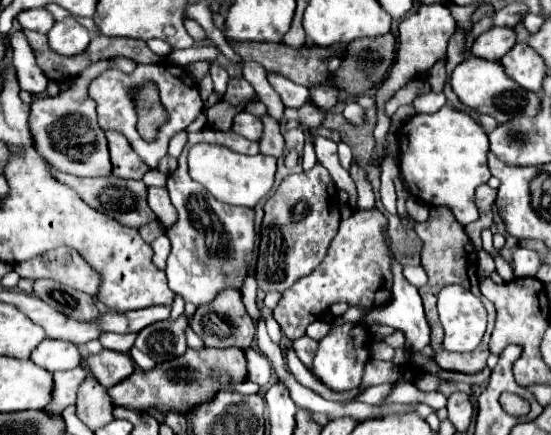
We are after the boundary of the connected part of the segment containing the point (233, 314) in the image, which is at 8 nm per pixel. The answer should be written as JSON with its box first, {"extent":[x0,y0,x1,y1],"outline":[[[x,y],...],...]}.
{"extent":[190,288,256,350],"outline":[[[236,288],[220,290],[220,294],[216,294],[216,298],[212,302],[198,306],[194,316],[190,318],[190,328],[204,340],[204,344],[208,348],[236,346],[236,348],[246,350],[252,344],[254,334],[256,334],[256,322],[246,312],[246,306],[242,302],[242,294]]]}

